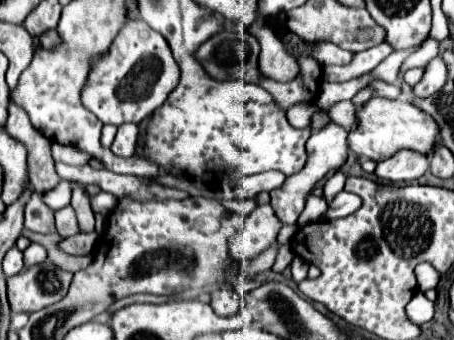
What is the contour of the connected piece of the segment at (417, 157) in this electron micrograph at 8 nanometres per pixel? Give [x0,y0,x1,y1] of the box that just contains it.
[375,150,429,182]

